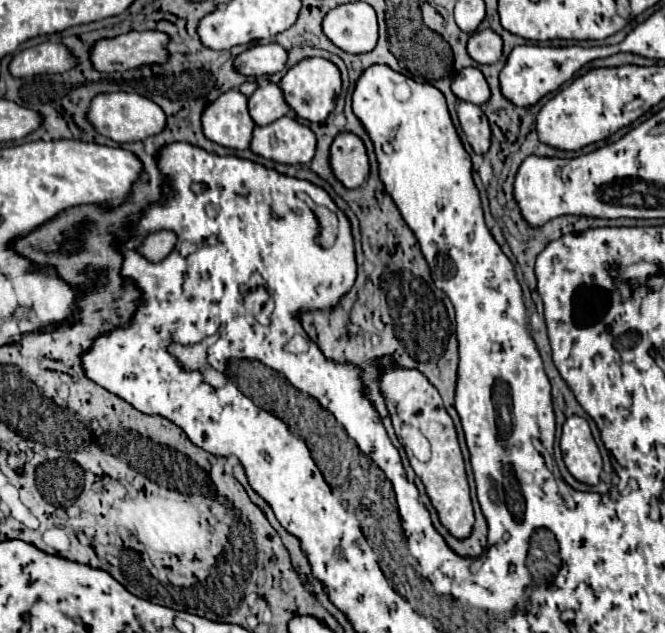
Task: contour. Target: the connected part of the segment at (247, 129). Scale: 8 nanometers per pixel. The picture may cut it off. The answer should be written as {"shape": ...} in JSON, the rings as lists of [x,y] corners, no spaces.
{"shape":[[[224,92],[202,114],[202,132],[208,140],[232,148],[246,150],[252,140],[254,122],[246,108],[246,96],[240,92]]]}

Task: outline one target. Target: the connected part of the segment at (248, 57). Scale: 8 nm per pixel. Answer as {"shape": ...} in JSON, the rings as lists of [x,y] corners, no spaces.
{"shape":[[[256,44],[234,60],[234,70],[244,76],[272,76],[286,66],[286,50],[280,44]]]}

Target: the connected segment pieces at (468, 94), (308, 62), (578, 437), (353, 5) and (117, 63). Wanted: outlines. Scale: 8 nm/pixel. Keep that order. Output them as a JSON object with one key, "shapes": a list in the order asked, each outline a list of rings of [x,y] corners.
{"shapes":[[[[462,68],[454,80],[452,80],[452,92],[458,100],[472,102],[472,104],[484,104],[486,98],[490,98],[490,88],[478,68]]],[[[304,58],[280,78],[278,86],[282,88],[284,100],[290,106],[290,110],[296,112],[296,116],[308,122],[322,122],[336,106],[336,98],[342,90],[342,80],[340,70],[332,62],[324,58]]],[[[570,416],[564,422],[560,448],[564,464],[576,480],[590,486],[598,484],[602,472],[602,456],[592,438],[590,426],[582,416]]],[[[348,2],[332,8],[322,22],[322,30],[332,44],[348,54],[364,54],[376,46],[376,12],[366,2]]],[[[126,32],[114,38],[96,40],[90,48],[92,66],[98,72],[120,72],[142,64],[166,62],[166,34],[162,32]]]]}

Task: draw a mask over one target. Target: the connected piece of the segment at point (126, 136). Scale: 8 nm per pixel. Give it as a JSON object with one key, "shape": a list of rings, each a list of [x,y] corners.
{"shape":[[[110,92],[110,94],[96,94],[90,102],[90,108],[86,112],[86,120],[98,130],[98,134],[124,144],[124,142],[136,142],[144,140],[152,134],[158,134],[166,126],[166,116],[162,114],[162,108],[148,98],[142,98],[140,94],[128,94],[128,92]]]}

